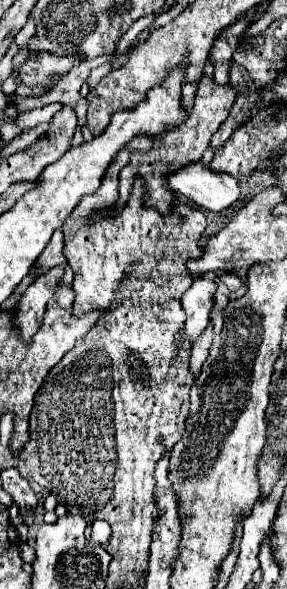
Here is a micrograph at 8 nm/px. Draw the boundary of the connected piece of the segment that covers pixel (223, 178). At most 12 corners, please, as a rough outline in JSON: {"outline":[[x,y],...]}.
{"outline":[[202,161],[172,171],[172,191],[208,211],[240,197],[234,177]]}

